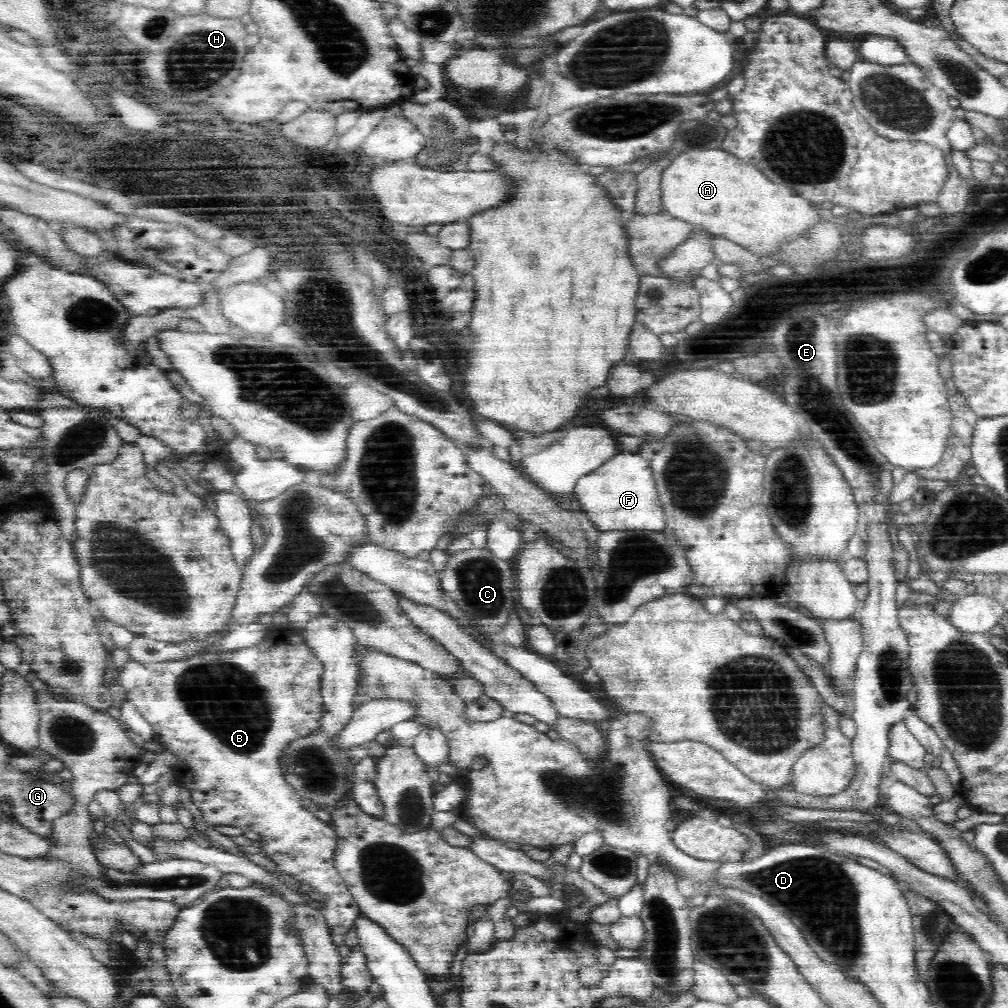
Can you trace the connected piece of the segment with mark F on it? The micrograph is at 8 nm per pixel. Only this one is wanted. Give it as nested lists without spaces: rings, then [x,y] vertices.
[[[617,452],[592,472],[580,476],[574,498],[588,522],[602,532],[659,531],[665,528],[665,514],[652,484],[648,463],[632,452]]]

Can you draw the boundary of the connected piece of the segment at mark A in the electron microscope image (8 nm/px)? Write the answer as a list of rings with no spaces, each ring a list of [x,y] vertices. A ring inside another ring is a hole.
[[[719,144],[687,147],[682,150],[662,169],[660,182],[663,210],[674,217],[706,227],[717,236],[728,238],[760,256],[775,248],[780,240],[796,235],[796,232],[803,231],[808,224],[818,219],[818,210],[812,208],[794,190],[772,182],[756,165],[742,161]]]

